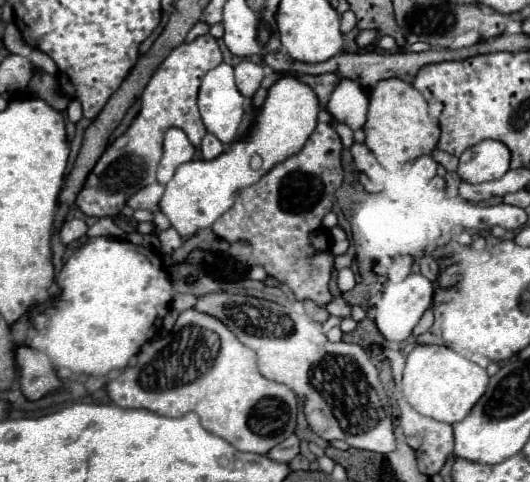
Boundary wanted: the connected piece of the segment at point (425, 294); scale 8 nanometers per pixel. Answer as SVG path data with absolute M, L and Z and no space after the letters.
M410 274L404 282L392 284L382 292L380 302L374 306L374 322L380 334L386 338L386 342L406 342L410 338L414 326L418 324L422 314L430 308L432 294L434 294L434 286L422 274Z

